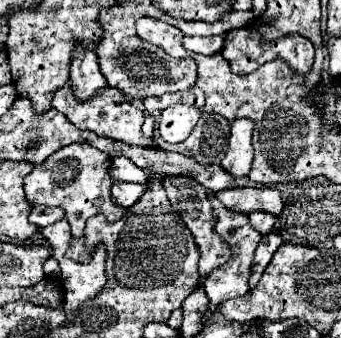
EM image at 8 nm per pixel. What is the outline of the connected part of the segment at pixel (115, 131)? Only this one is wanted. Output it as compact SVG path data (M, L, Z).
M67 79L67 85L63 89L55 91L53 107L57 107L57 111L65 113L67 119L73 121L79 129L89 129L101 137L113 137L113 139L125 141L129 145L157 145L153 139L145 139L141 135L141 125L143 125L143 115L139 115L141 109L137 109L129 101L121 101L121 99L125 99L125 95L119 93L119 89L103 87L103 89L99 89L99 93L95 97L89 97L87 101L79 101L73 95L71 79Z

